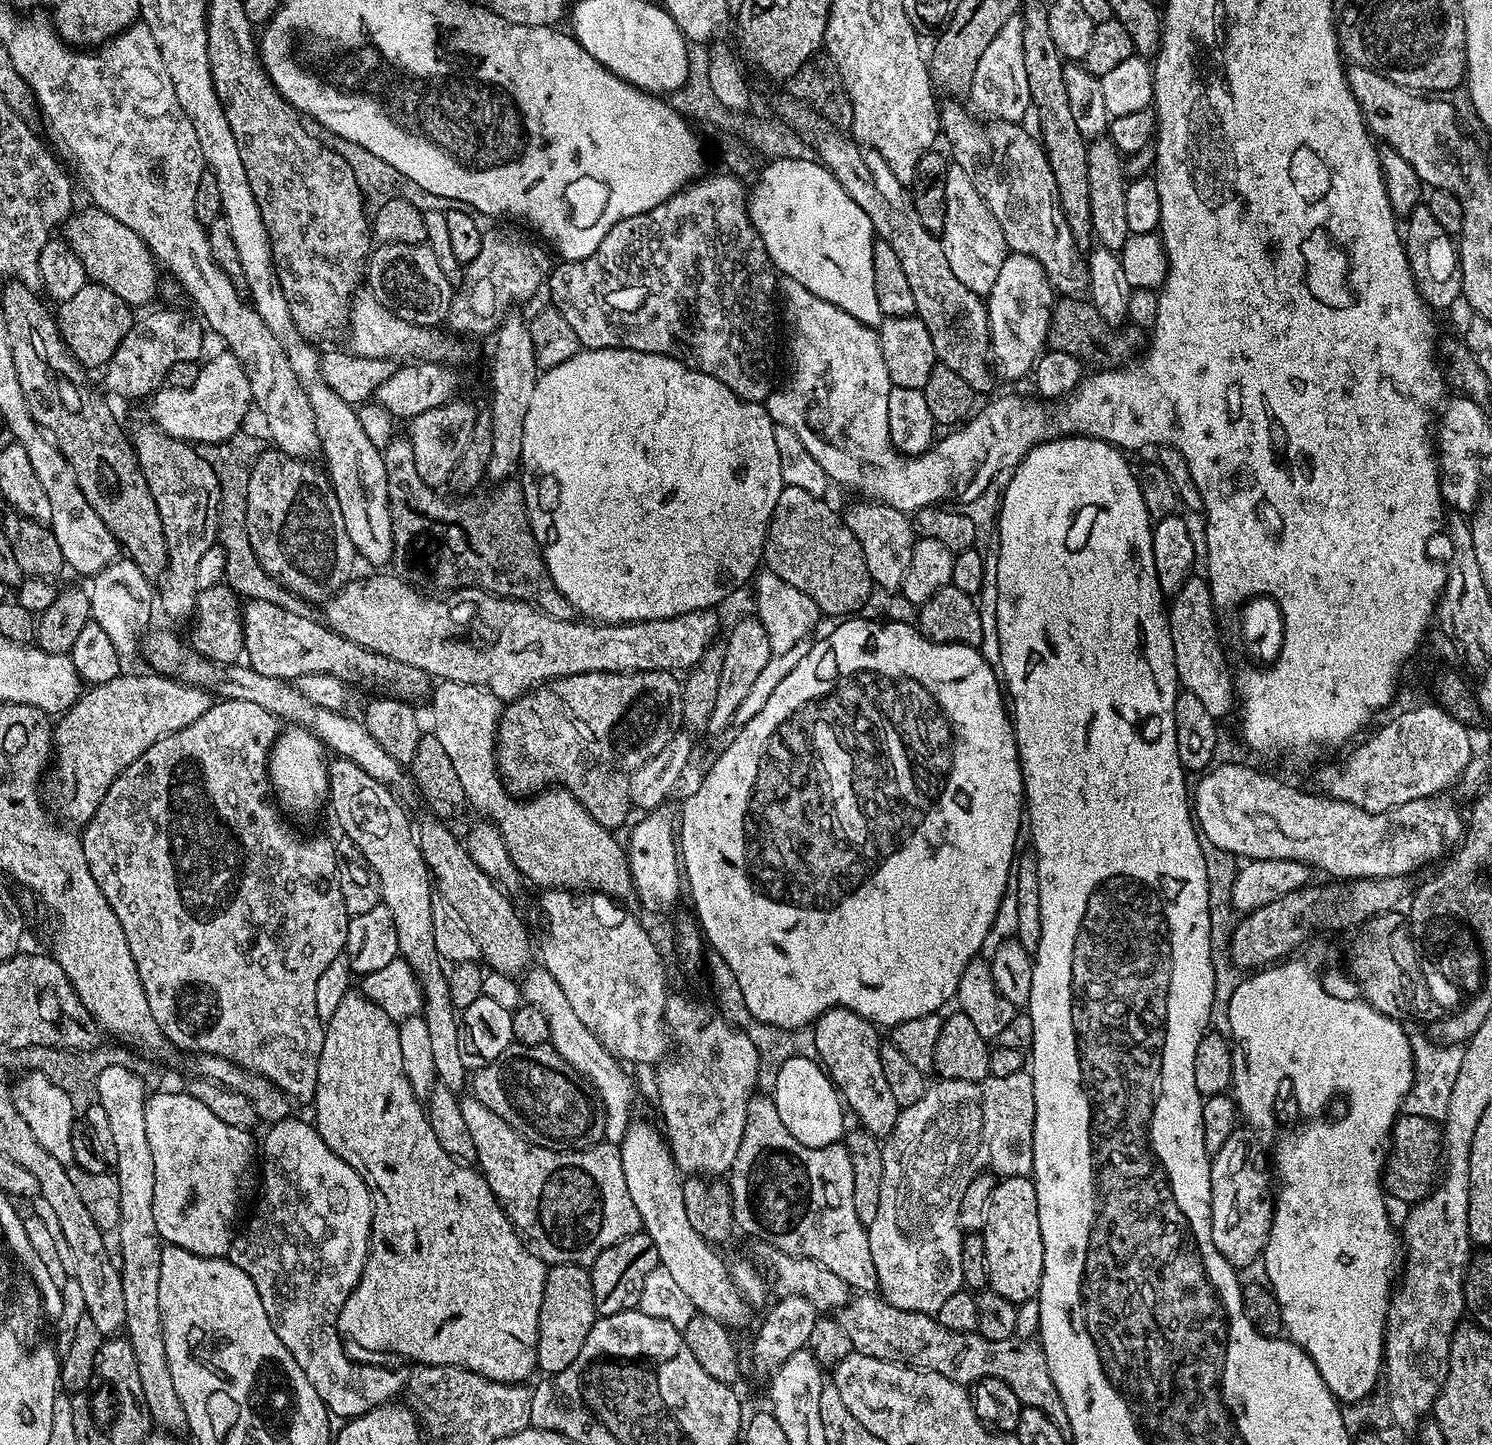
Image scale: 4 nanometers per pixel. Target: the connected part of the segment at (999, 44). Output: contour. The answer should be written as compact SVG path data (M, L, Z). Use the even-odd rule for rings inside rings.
M1019 15L1011 16L1006 26L1002 26L1002 30L994 34L994 42L986 46L982 58L978 58L978 66L974 69L974 78L970 82L966 96L967 99L972 99L971 107L981 117L993 116L993 121L996 122L1020 122L1023 121L1022 118L1027 112L1029 115L1032 99L1030 98L1030 82L1026 82L1023 33L1023 19Z

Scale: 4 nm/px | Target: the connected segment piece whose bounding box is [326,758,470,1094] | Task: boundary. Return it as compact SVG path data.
M343 758L333 761L328 764L327 803L332 803L336 824L348 835L347 843L359 850L376 879L380 881L380 899L394 918L394 930L398 930L399 959L407 962L414 970L416 980L420 983L420 991L424 993L422 1015L426 1031L430 1033L437 1081L445 1084L451 1092L463 1093L470 1072L465 1068L462 1054L458 1051L458 1016L450 1002L445 965L434 946L434 888L414 835L414 824L408 821L408 812L400 805L403 804L401 797L382 782L378 782L378 778L370 778L370 774L366 774L366 770L358 766L358 762Z

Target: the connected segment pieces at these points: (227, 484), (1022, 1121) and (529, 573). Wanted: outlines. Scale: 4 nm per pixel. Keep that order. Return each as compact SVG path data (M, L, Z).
M237 435L235 438L223 444L201 444L198 451L206 462L214 470L214 474L220 483L220 531L218 533L219 547L223 548L226 554L226 566L224 567L224 580L234 589L237 589L241 597L248 600L265 600L275 604L284 604L286 598L285 589L273 576L268 576L266 570L258 562L254 550L250 546L250 538L246 530L246 494L250 486L250 474L256 465L256 459L260 457L262 445L252 436Z
M1025 1070L1018 1074L1010 1074L1006 1078L988 1076L985 1080L941 1080L936 1084L929 1083L922 1098L913 1105L906 1105L900 1109L900 1117L892 1131L888 1133L882 1144L882 1194L878 1194L878 1214L874 1222L866 1225L870 1238L870 1258L874 1258L874 1270L878 1292L882 1299L890 1306L898 1306L898 1310L907 1312L926 1312L935 1314L938 1306L946 1303L950 1294L961 1291L964 1283L962 1276L960 1249L962 1229L958 1222L958 1206L962 1206L962 1198L966 1194L966 1186L975 1176L991 1169L997 1177L1026 1176L1031 1177L1032 1163L1034 1162L1034 1082L1031 1071Z
M397 438L383 448L386 466L386 490L392 519L392 547L395 559L400 559L404 568L417 568L436 590L455 590L457 588L480 588L493 596L502 596L509 600L525 600L535 604L548 616L559 620L571 620L574 609L570 601L554 586L544 565L544 555L540 553L540 543L532 536L532 527L528 521L528 511L524 505L524 488L519 479L509 478L499 481L493 492L485 496L469 494L459 498L443 496L443 491L418 478L414 466L412 444L407 438Z

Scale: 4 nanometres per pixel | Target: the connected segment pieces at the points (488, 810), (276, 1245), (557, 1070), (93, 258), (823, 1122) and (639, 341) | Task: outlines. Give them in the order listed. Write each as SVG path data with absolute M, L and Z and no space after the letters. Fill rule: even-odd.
M441 680L431 689L432 728L431 735L442 742L450 763L462 781L465 801L474 804L481 817L487 818L496 825L502 834L502 842L506 842L506 850L525 881L537 884L537 889L566 888L569 890L587 890L590 892L605 892L607 896L617 901L627 901L627 896L633 895L632 875L628 865L628 853L625 845L616 841L617 833L613 829L602 826L596 817L588 812L574 794L565 788L549 786L543 792L536 793L531 798L509 796L500 779L500 771L496 768L496 731L500 725L502 702L494 694L484 688L462 682Z
M295 1118L280 1120L271 1125L267 1131L268 1133L264 1136L264 1189L260 1192L260 1201L256 1204L256 1213L253 1214L248 1229L245 1232L243 1230L237 1231L233 1235L227 1259L231 1260L234 1266L238 1266L238 1270L242 1270L242 1274L246 1274L246 1278L250 1278L250 1282L254 1282L254 1290L258 1290L258 1298L262 1298L262 1306L270 1318L270 1326L274 1326L274 1334L278 1334L278 1338L282 1338L282 1346L286 1346L286 1350L290 1350L290 1354L294 1354L294 1362L298 1362L298 1366L302 1366L302 1374L306 1374L306 1378L310 1378L310 1386L314 1386L314 1390L318 1390L318 1398L322 1398L329 1413L333 1417L344 1416L343 1418L361 1416L382 1404L395 1401L399 1397L396 1395L399 1392L401 1395L407 1389L409 1374L407 1367L388 1368L385 1372L364 1372L362 1365L355 1364L348 1357L347 1350L343 1348L345 1345L338 1326L338 1314L342 1314L342 1306L346 1302L346 1298L350 1298L354 1286L360 1280L364 1264L368 1261L372 1242L372 1194L364 1185L364 1179L342 1157L334 1154L330 1150L330 1146L326 1146L326 1142L322 1142L322 1138L309 1121L307 1124L306 1121L295 1120Z
M551 1043L538 1046L516 1044L507 1048L497 1060L479 1069L471 1077L470 1092L478 1102L504 1119L519 1135L538 1146L571 1152L599 1144L605 1139L608 1117L600 1095L578 1074L578 1070L574 1070L574 1066L570 1066L570 1062L566 1062L566 1058L562 1058L562 1054L553 1050Z
M87 207L69 216L62 225L63 239L67 240L68 245L78 254L85 277L91 283L101 284L106 290L118 294L118 298L125 300L129 306L148 304L152 299L157 299L158 261L144 245L142 238L134 234L130 226L118 222L101 208Z
M804 1057L790 1058L777 1072L774 1099L786 1130L790 1130L790 1134L794 1134L802 1146L821 1148L841 1143L846 1132L846 1108L836 1085L832 1083L832 1077L817 1061Z
M707 176L697 179L687 188L666 198L666 202L654 206L654 210L646 210L642 214L634 214L618 222L610 230L610 234L606 234L602 242L598 242L598 250L594 250L594 254L590 254L586 259L557 263L557 268L555 265L551 269L546 281L546 292L552 295L551 307L561 312L562 317L566 318L566 322L576 333L581 349L629 348L639 352L674 356L677 360L683 360L689 368L697 368L702 374L718 378L718 382L726 385L738 398L764 402L773 390L768 386L768 376L764 376L764 372L756 372L756 368L768 368L768 364L777 367L777 357L768 360L768 352L760 352L760 348L764 348L764 340L768 340L768 324L778 324L778 304L776 300L768 304L768 292L764 292L764 304L760 304L760 316L756 316L756 312L748 308L752 300L748 300L748 296L740 296L740 288L732 288L732 284L736 284L736 280L744 280L744 284L748 284L748 276L752 276L752 272L748 272L748 268L752 268L752 256L764 256L766 250L756 227L752 225L752 219L748 217L746 184L744 188L743 182L736 176Z

